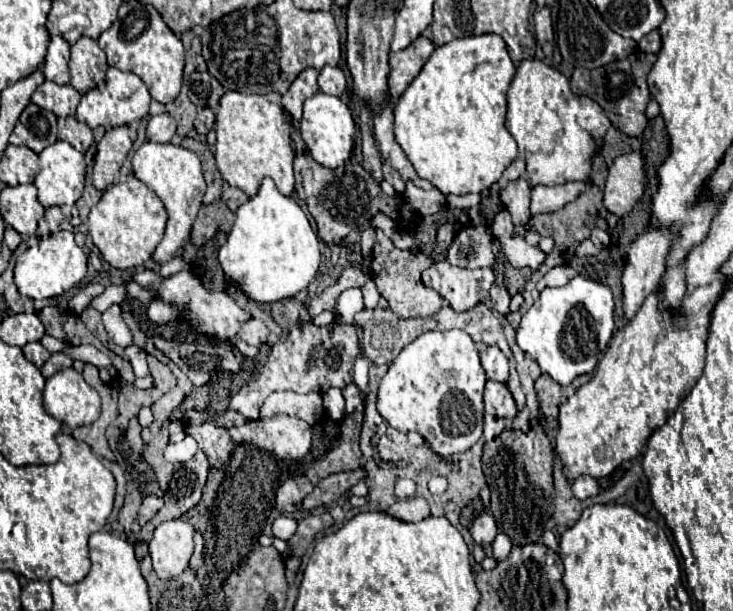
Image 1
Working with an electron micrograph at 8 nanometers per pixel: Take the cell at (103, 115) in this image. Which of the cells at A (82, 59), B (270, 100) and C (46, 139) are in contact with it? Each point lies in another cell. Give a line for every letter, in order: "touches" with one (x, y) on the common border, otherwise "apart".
A: touches (98, 84)
B: apart
C: apart

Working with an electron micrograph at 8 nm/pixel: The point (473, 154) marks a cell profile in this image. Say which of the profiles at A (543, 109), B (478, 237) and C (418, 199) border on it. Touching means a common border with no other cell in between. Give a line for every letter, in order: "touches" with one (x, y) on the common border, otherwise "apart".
A: touches (506, 112)
B: apart
C: touches (439, 190)

